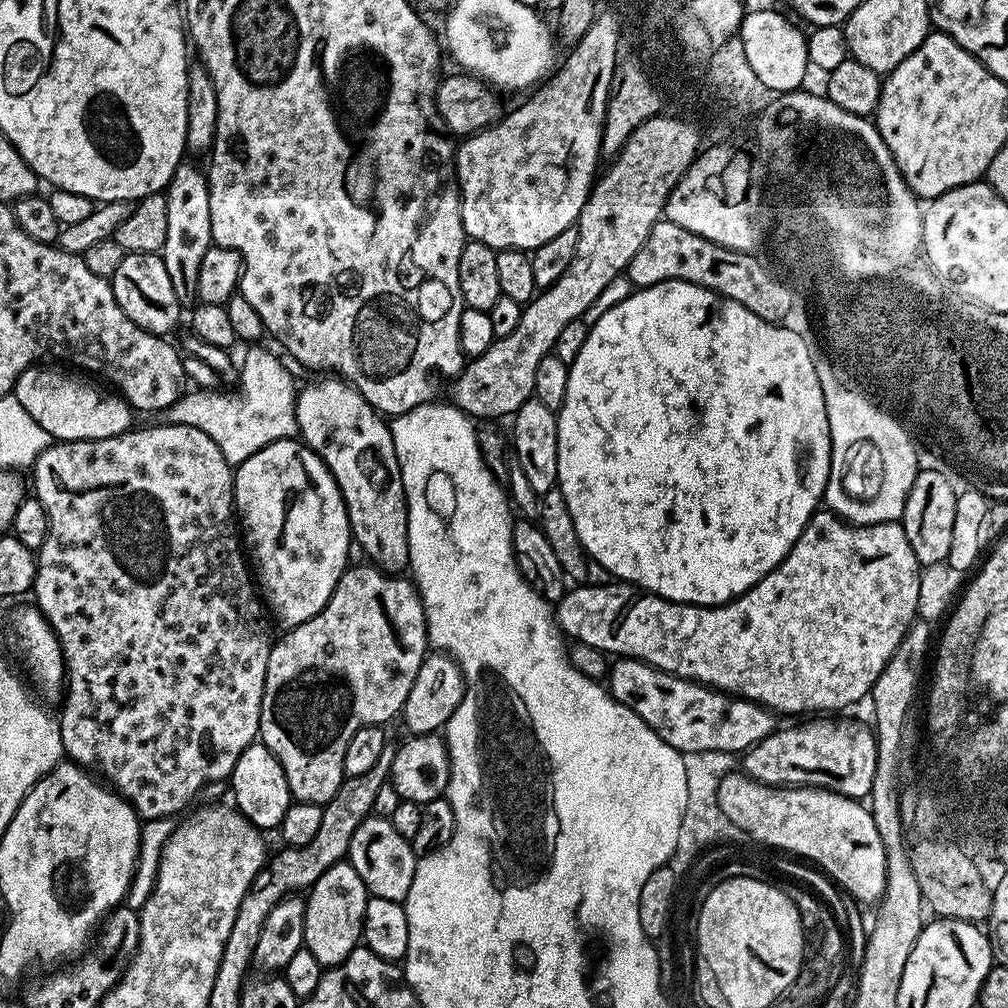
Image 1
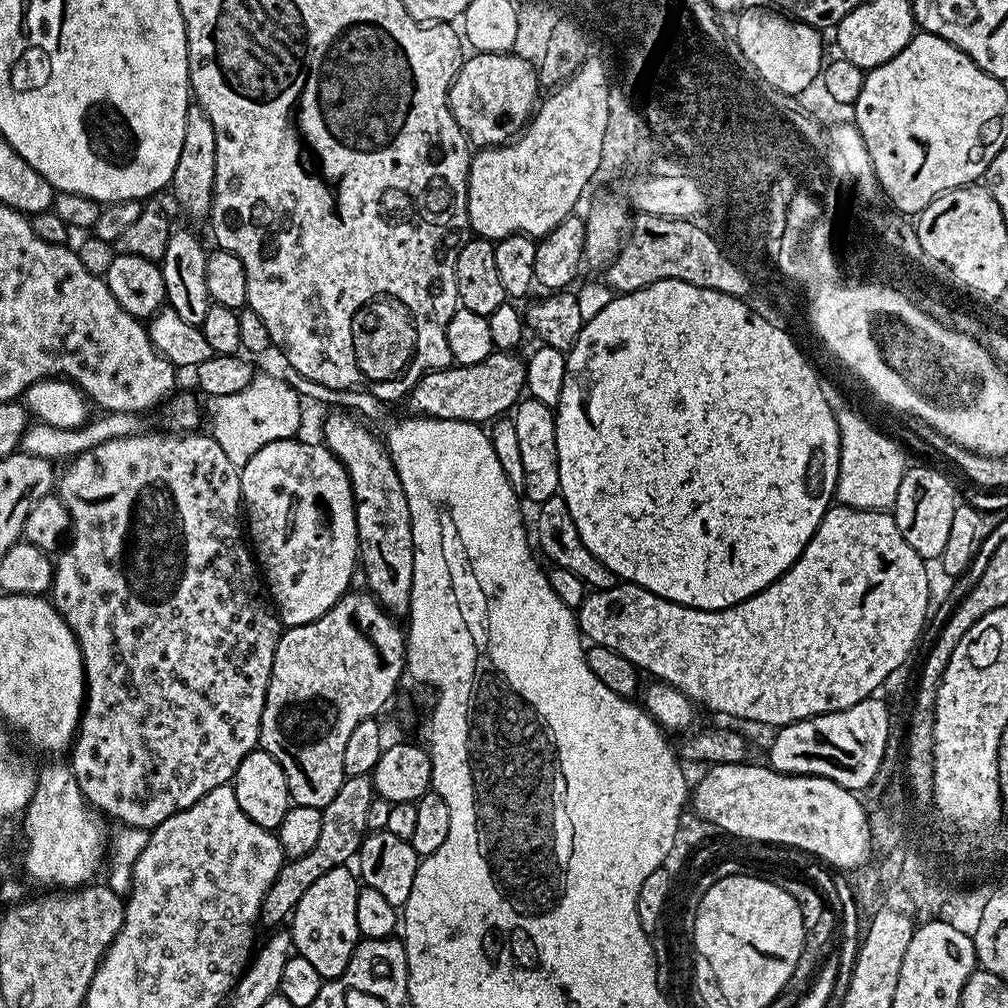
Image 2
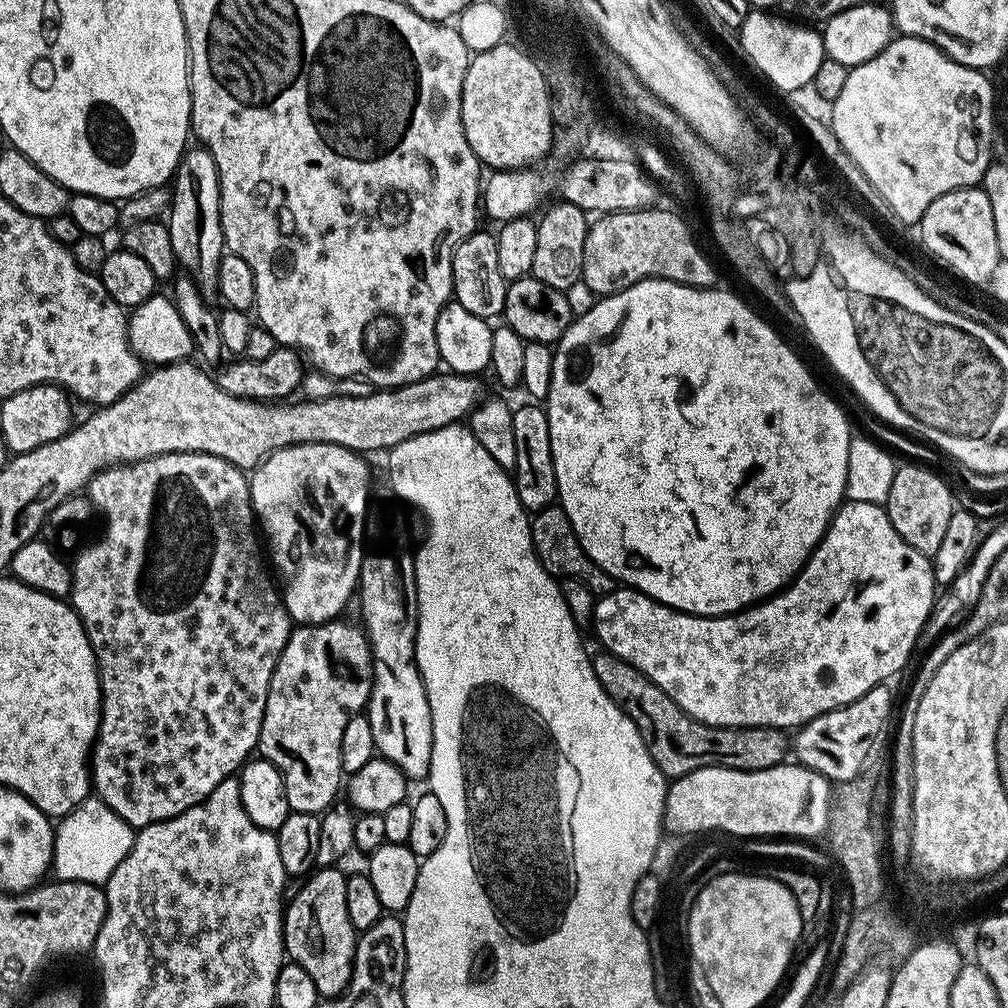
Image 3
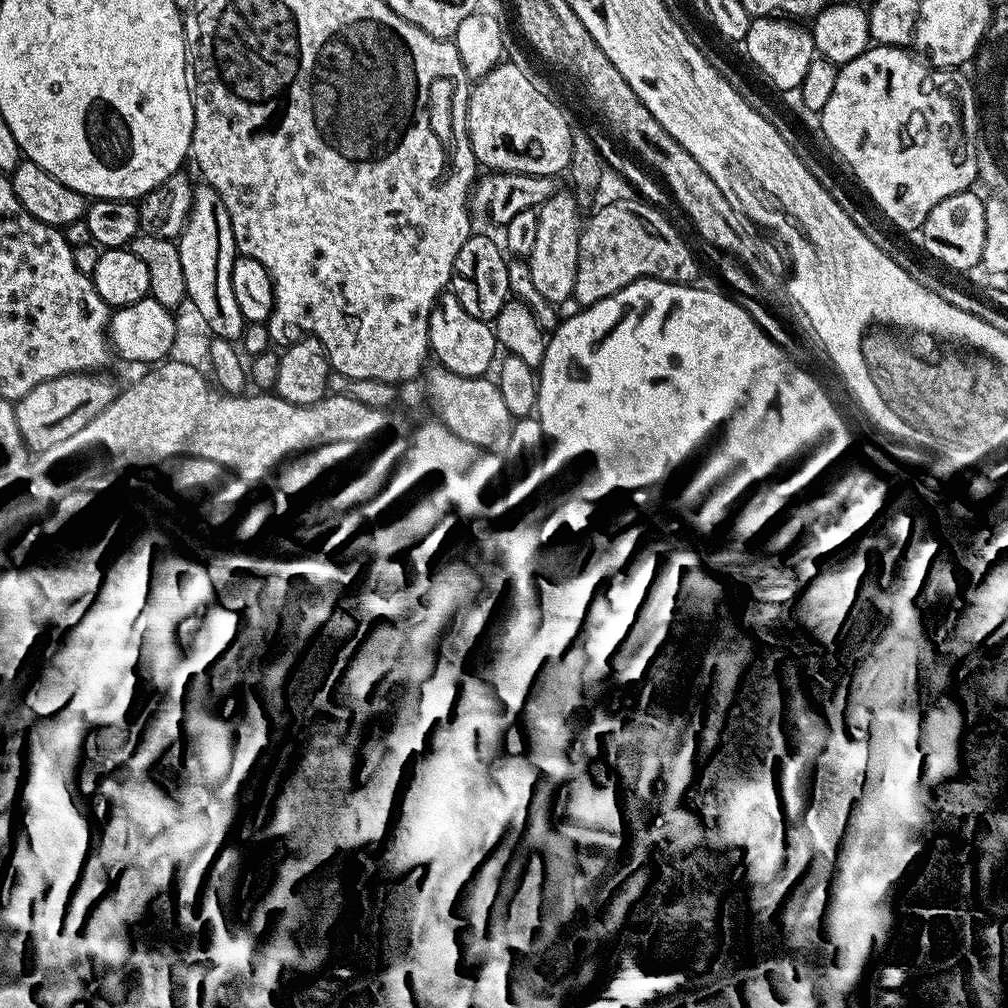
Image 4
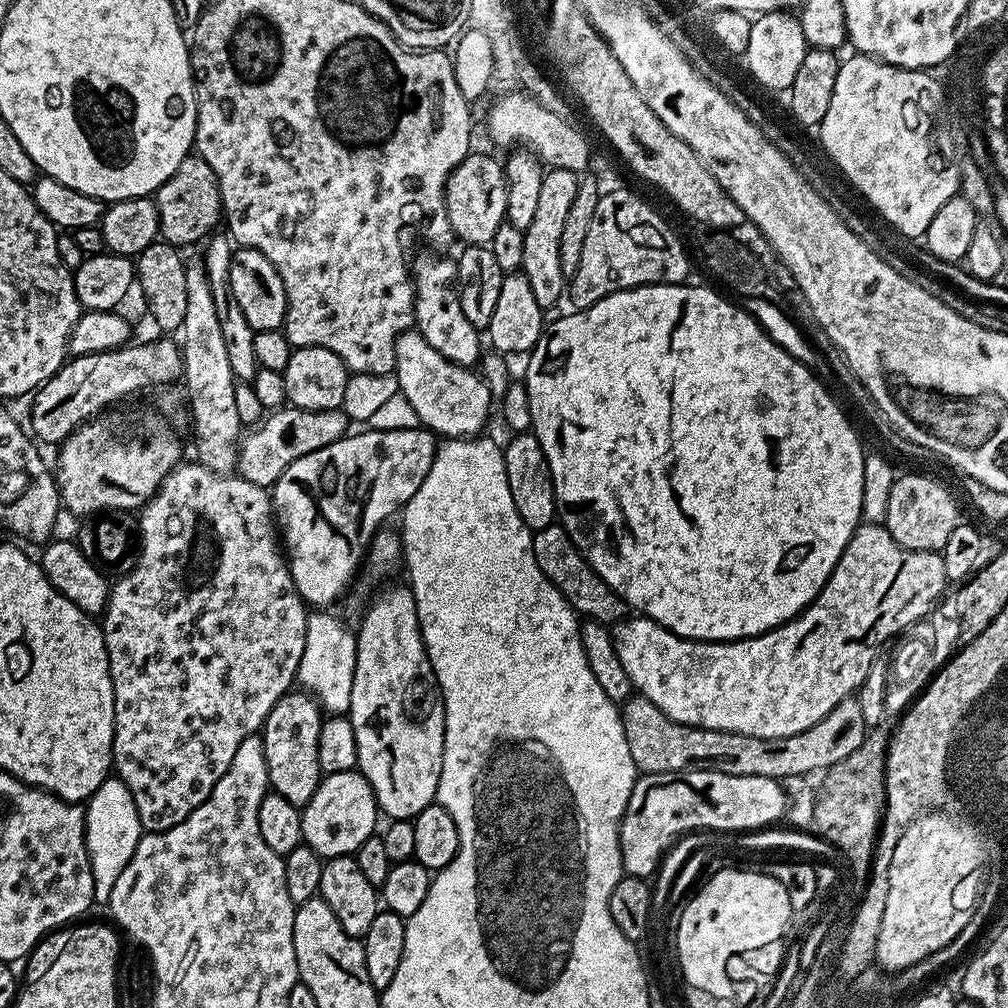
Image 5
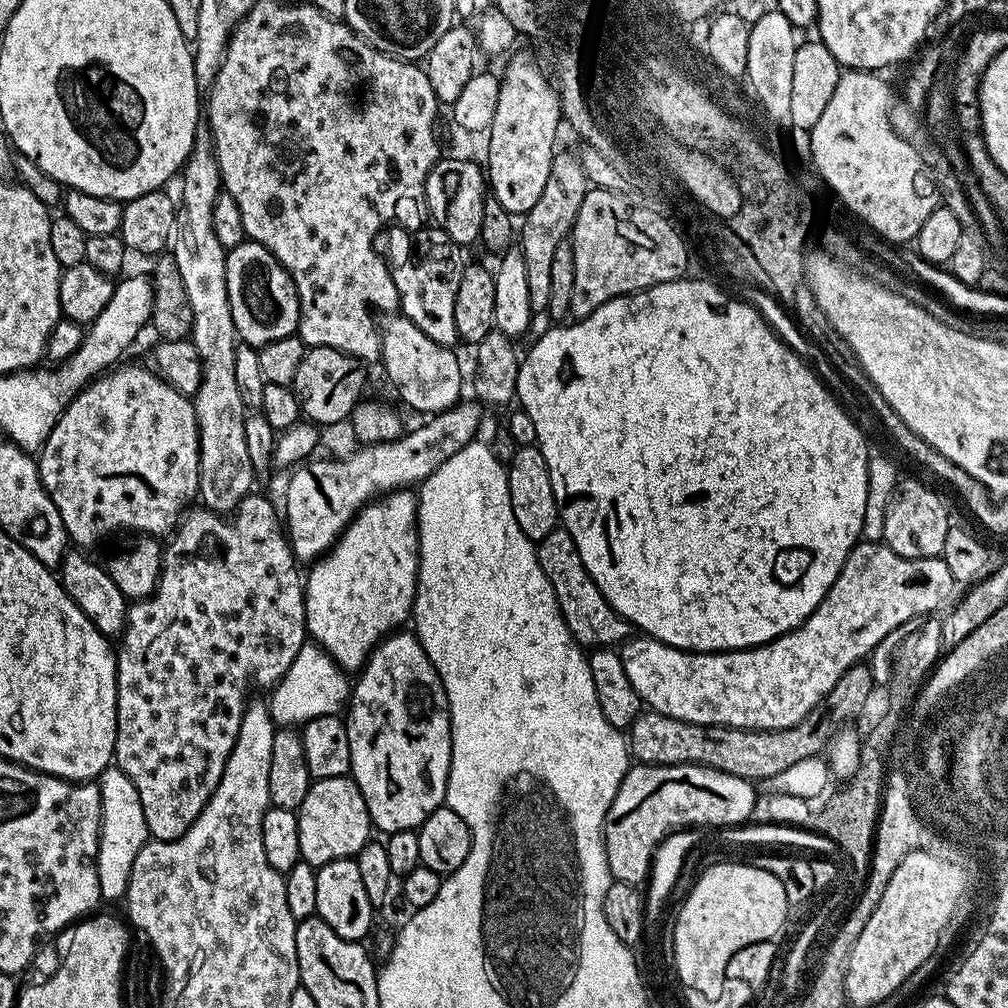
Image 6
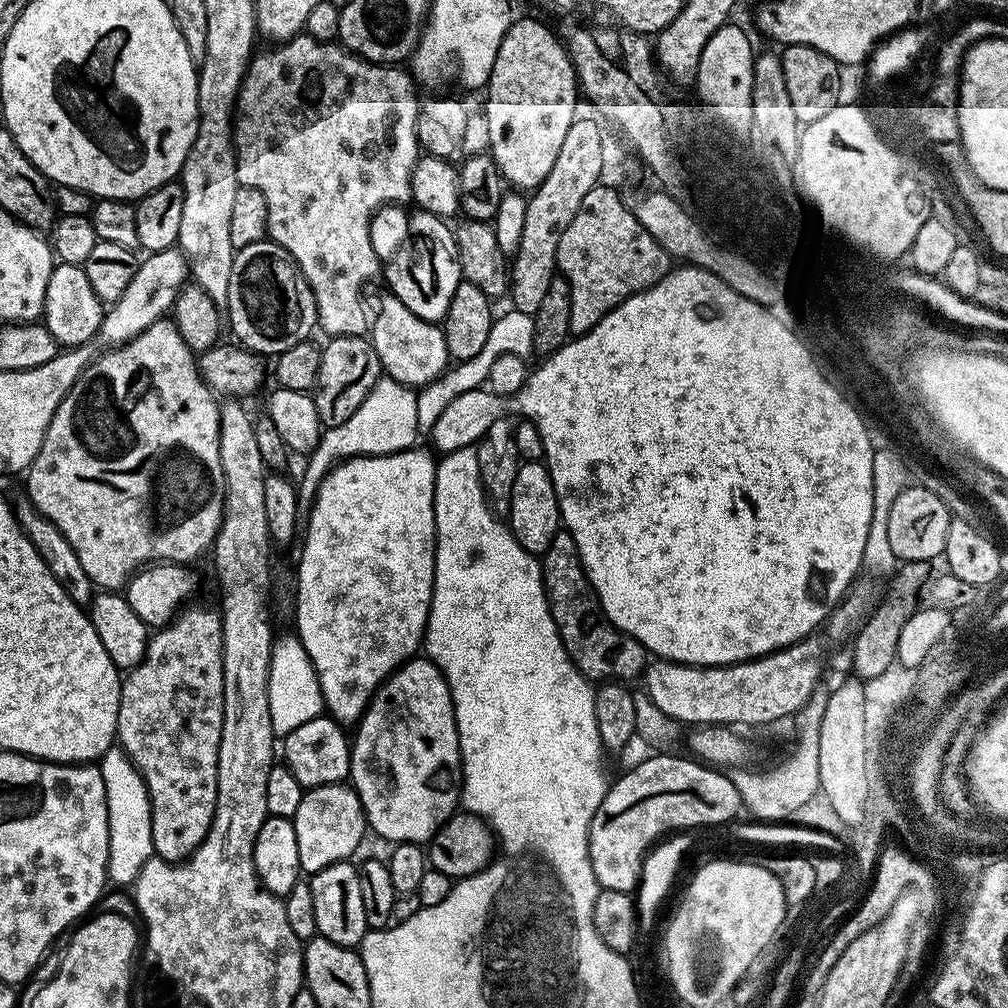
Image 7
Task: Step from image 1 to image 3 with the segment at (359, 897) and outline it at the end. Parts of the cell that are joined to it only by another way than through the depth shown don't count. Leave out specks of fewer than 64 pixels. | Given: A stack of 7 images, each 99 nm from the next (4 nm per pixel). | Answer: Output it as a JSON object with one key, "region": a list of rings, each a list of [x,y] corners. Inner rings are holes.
{"region":[[[317,867],[303,881],[296,897],[287,901],[284,909],[284,951],[293,964],[302,966],[325,997],[332,998],[347,989],[352,959],[356,953],[358,932],[347,912],[348,876],[343,867]]]}

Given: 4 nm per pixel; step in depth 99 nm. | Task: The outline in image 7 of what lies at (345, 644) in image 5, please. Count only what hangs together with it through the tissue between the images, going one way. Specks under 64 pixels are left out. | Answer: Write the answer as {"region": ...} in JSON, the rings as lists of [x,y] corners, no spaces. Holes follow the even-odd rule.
{"region":[[[289,634],[275,641],[272,646],[270,678],[268,679],[270,718],[272,731],[277,737],[289,736],[302,722],[310,722],[325,711],[324,695],[316,677],[314,666],[302,646],[299,636]]]}

